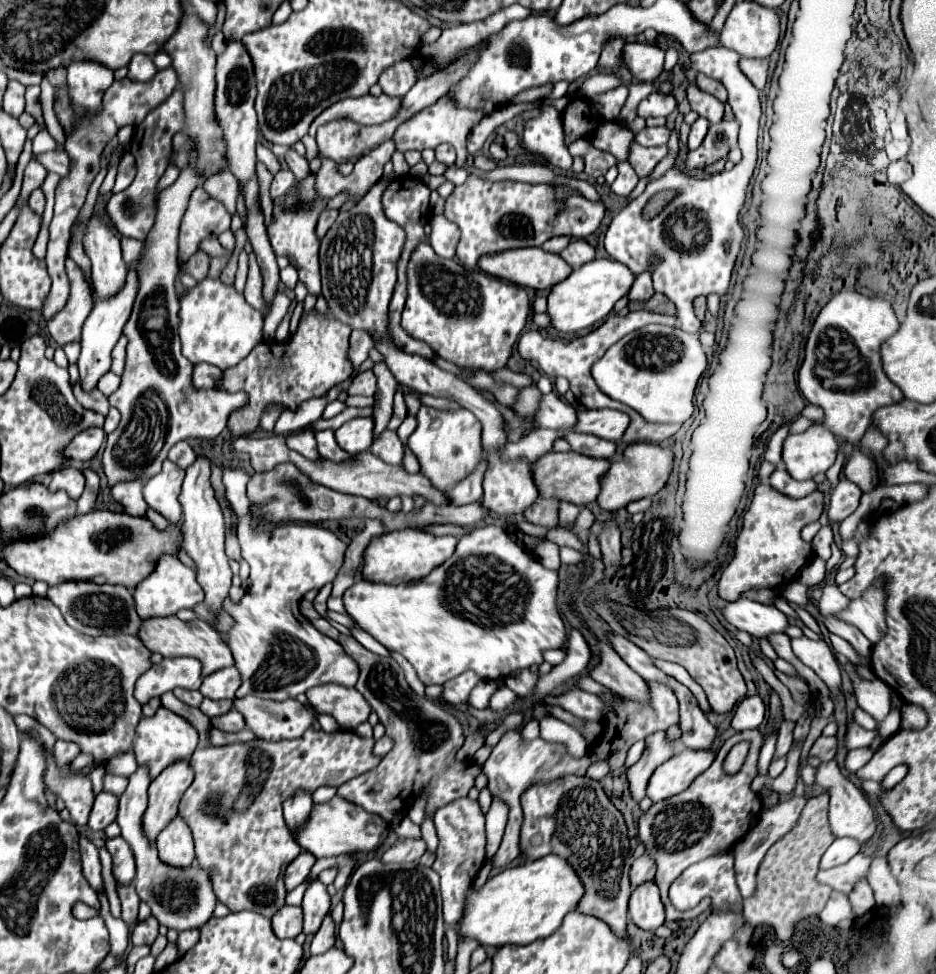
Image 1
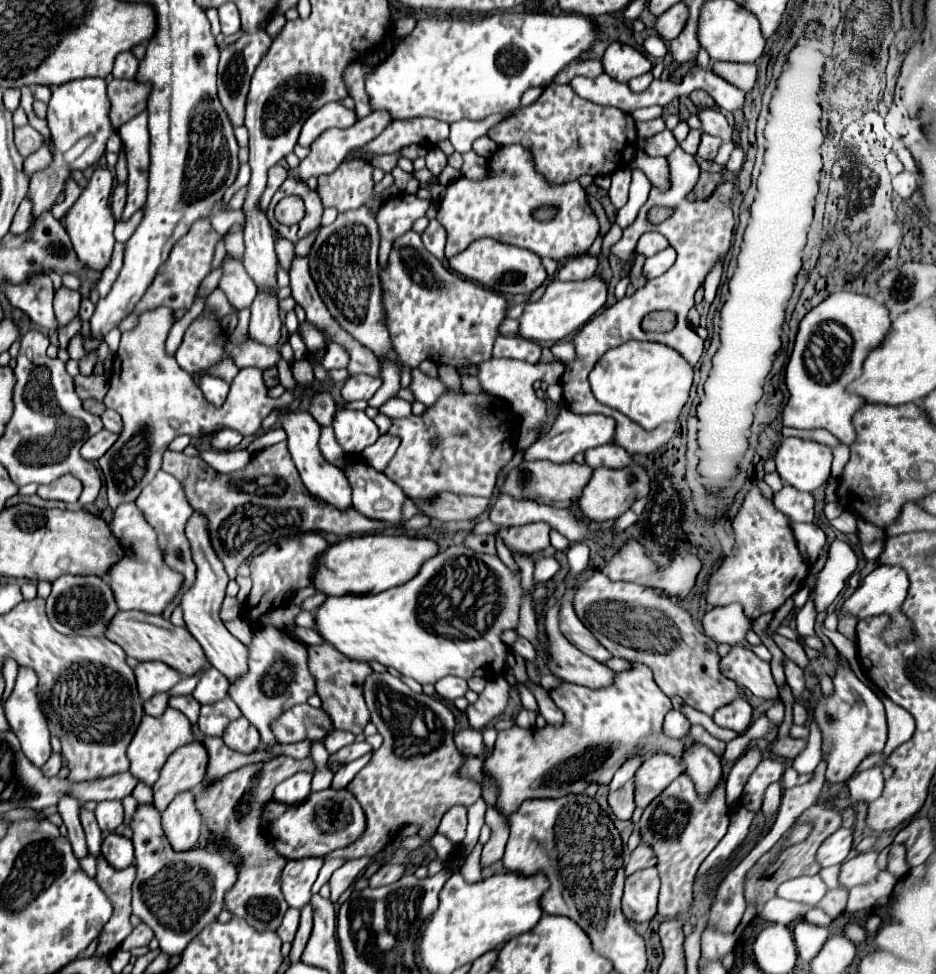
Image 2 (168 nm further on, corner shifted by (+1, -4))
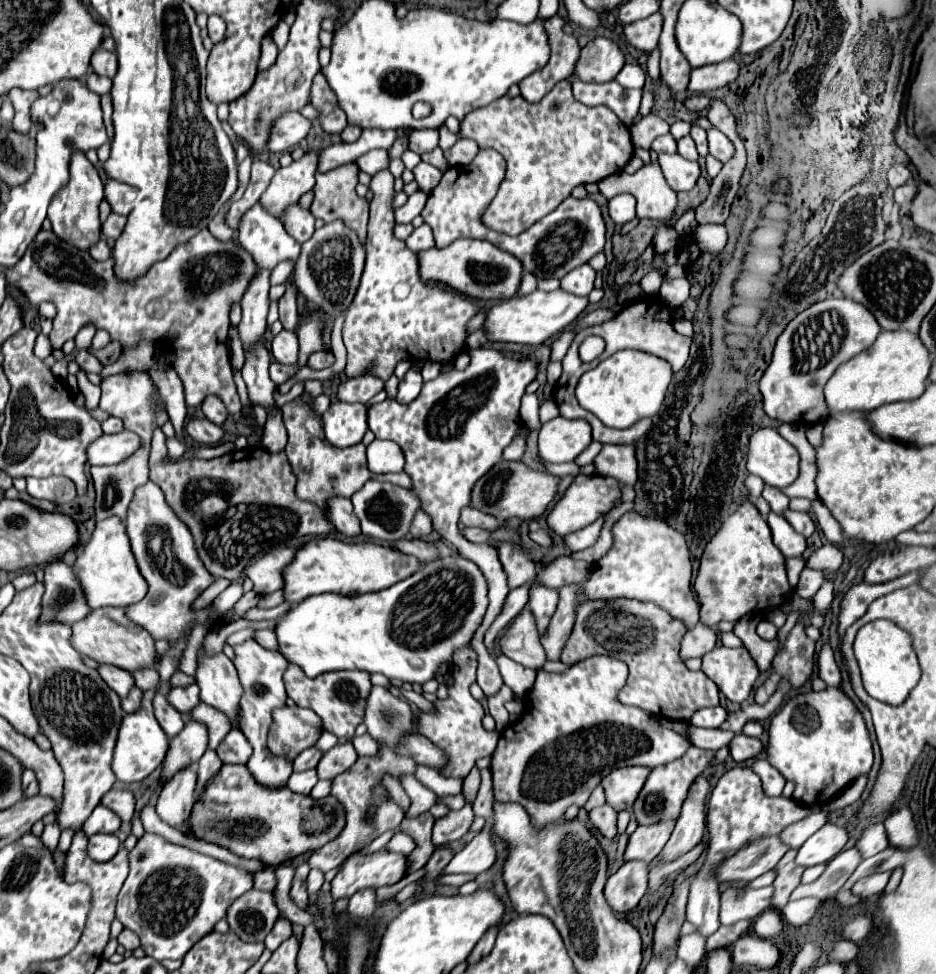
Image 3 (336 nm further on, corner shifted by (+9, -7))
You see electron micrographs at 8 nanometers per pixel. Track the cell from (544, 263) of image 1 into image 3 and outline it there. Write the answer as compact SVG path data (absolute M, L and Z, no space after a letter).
M455 240L445 248L431 248L419 254L421 278L447 284L471 298L479 300L507 300L513 298L521 286L523 264L517 258L485 240Z

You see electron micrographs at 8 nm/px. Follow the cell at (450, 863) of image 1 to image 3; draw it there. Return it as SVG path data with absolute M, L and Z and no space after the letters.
M465 804L461 810L451 810L447 816L437 818L433 826L433 844L449 844L459 840L471 826L475 814L471 804Z

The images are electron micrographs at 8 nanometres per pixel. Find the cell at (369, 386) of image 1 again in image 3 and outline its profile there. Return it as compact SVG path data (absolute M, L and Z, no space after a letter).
M359 376L359 378L349 378L339 384L337 390L337 400L341 402L369 402L375 394L383 390L383 380L377 380L375 376Z

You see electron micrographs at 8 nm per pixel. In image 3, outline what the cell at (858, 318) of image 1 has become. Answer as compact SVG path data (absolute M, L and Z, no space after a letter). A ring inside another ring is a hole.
M829 298L797 314L777 338L773 360L759 382L765 414L787 424L809 426L825 422L829 418L829 408L823 396L825 382L843 362L867 350L879 332L881 326L877 324L875 316L863 304L849 298ZM819 352L827 352L829 358L825 364L815 368L815 356Z

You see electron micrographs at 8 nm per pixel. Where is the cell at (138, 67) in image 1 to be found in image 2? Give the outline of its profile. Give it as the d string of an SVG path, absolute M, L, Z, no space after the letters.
M125 51L125 53L117 55L117 61L113 63L111 75L115 79L133 79L137 73L137 67L139 67L139 61L135 59L135 55L131 51Z

